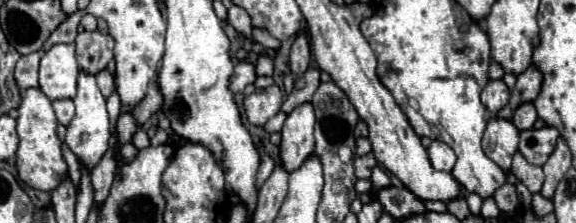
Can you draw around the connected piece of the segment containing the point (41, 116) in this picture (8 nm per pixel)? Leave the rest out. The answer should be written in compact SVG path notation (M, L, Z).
M29 87L21 93L19 117L17 117L17 133L19 133L19 149L17 149L17 171L19 177L33 189L53 191L67 177L67 163L63 157L63 141L57 135L57 117L51 107L51 99L39 89Z

